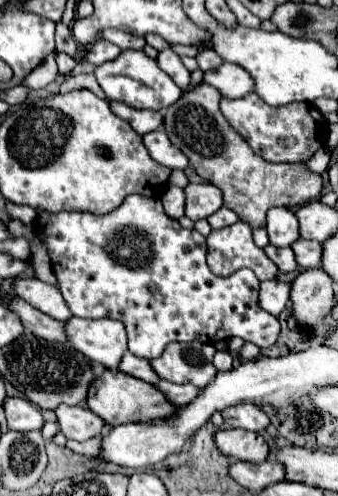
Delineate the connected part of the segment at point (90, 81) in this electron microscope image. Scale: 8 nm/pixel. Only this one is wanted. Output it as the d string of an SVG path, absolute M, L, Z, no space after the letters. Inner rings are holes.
M81 73L81 75L71 75L65 79L65 83L61 85L61 93L69 93L69 91L75 91L75 89L87 89L91 93L95 93L97 97L105 99L105 93L101 91L95 75L91 73Z

